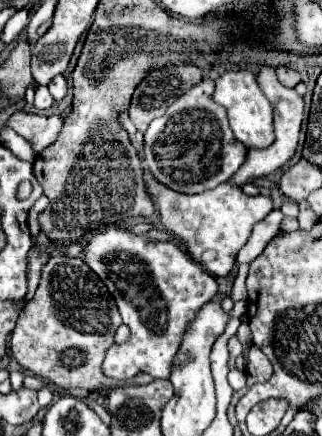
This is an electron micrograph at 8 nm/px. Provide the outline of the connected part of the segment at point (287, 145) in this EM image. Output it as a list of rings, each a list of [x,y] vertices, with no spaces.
[[[262,64],[260,70],[258,70],[257,81],[258,86],[262,88],[262,92],[266,94],[266,98],[270,98],[270,104],[274,108],[274,144],[270,144],[266,150],[248,150],[246,152],[246,160],[244,160],[242,168],[238,168],[238,172],[230,178],[230,182],[236,184],[236,186],[244,186],[246,182],[250,182],[254,178],[268,176],[274,170],[278,170],[280,166],[284,166],[296,152],[298,134],[300,134],[302,120],[304,120],[304,100],[302,100],[302,96],[298,96],[292,88],[284,88],[278,82],[275,69],[272,66]]]

